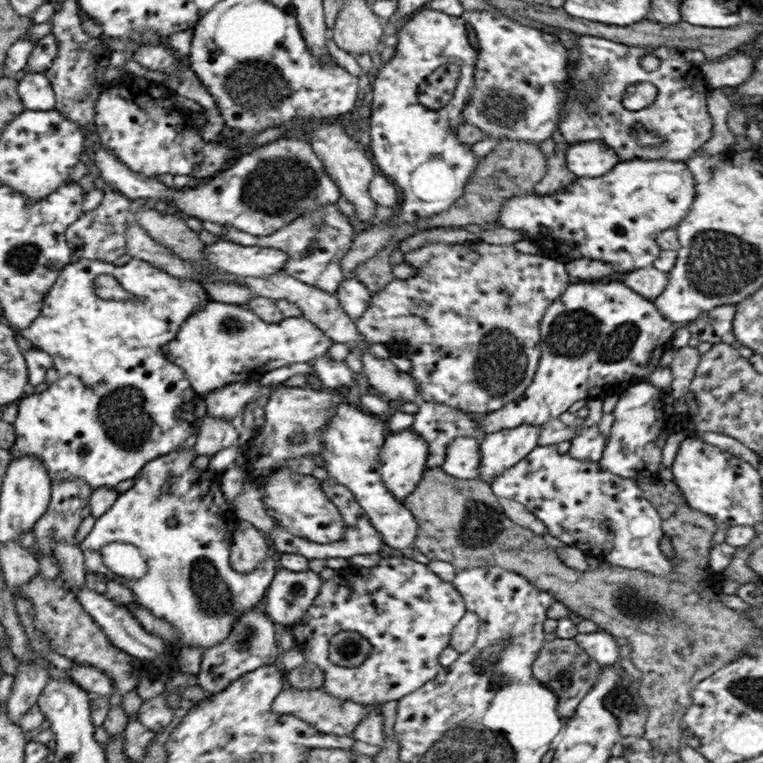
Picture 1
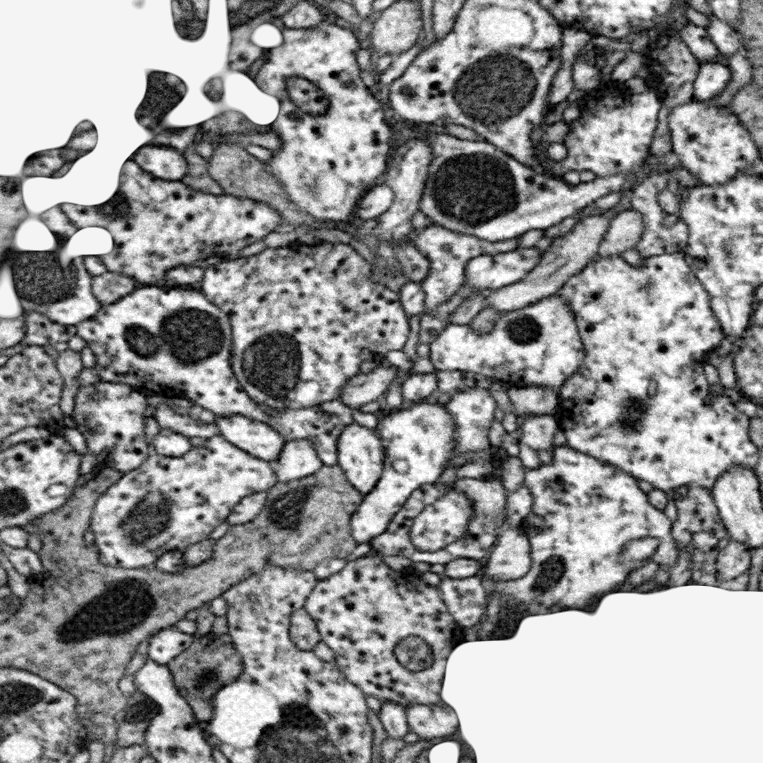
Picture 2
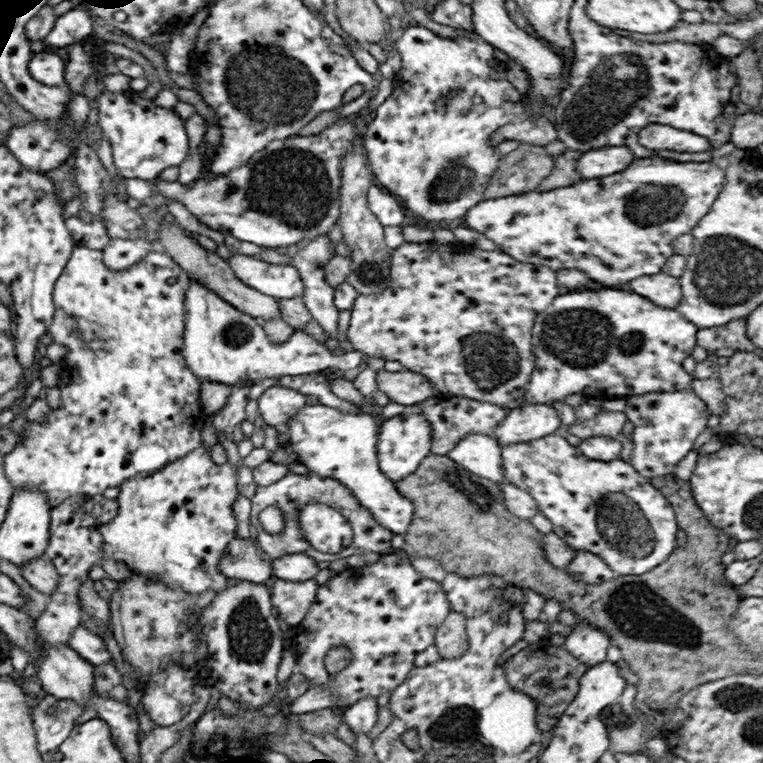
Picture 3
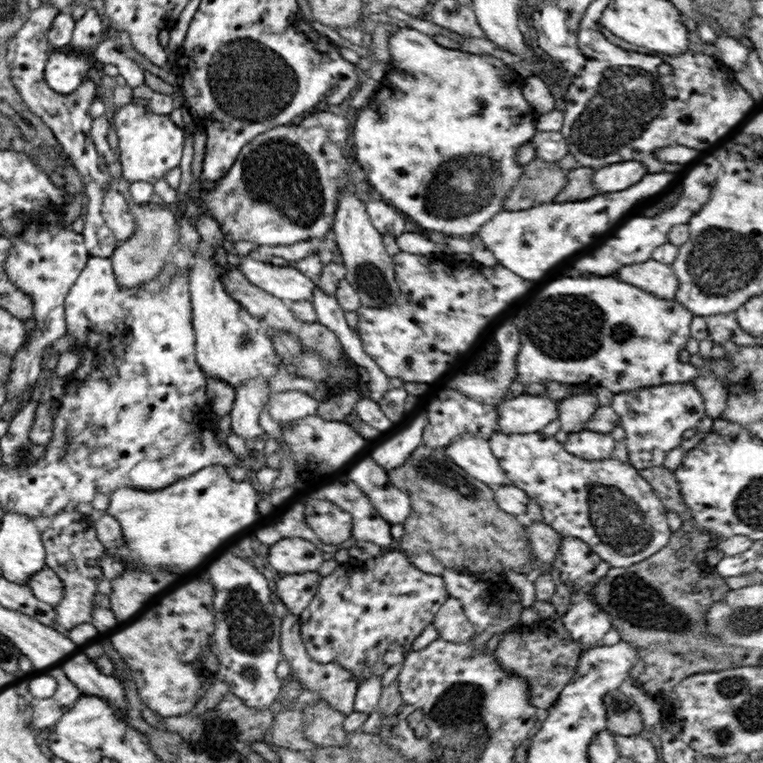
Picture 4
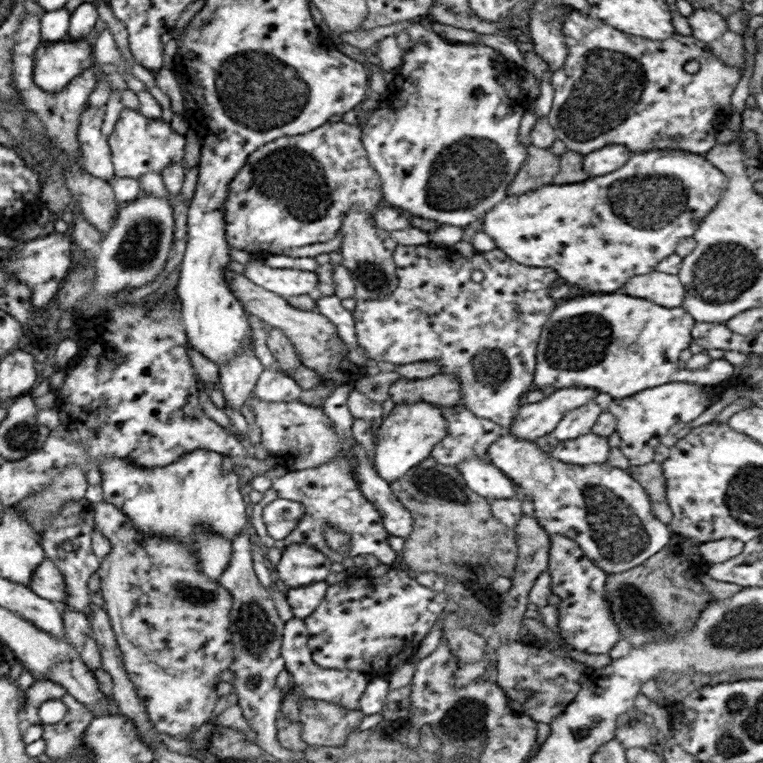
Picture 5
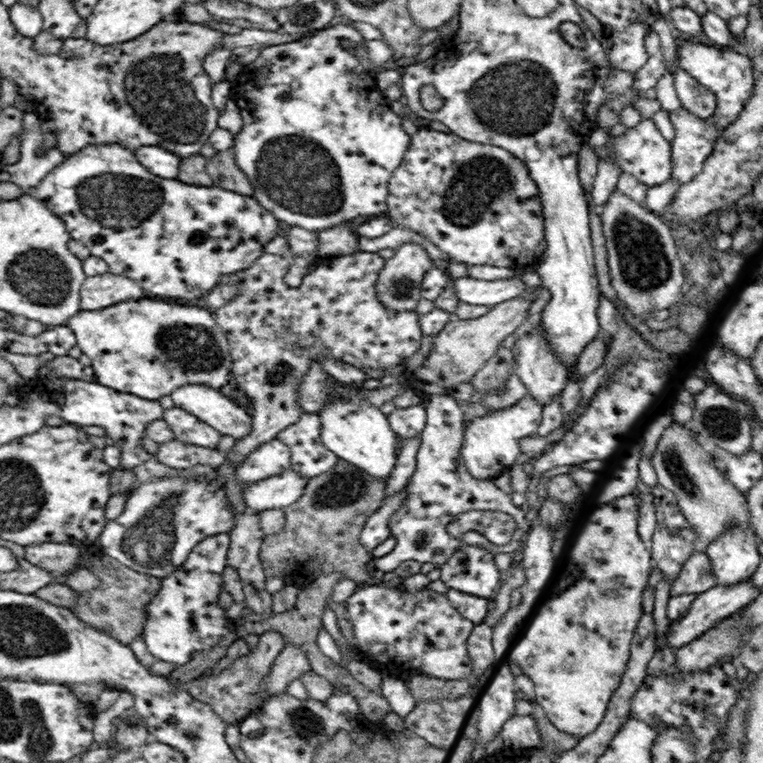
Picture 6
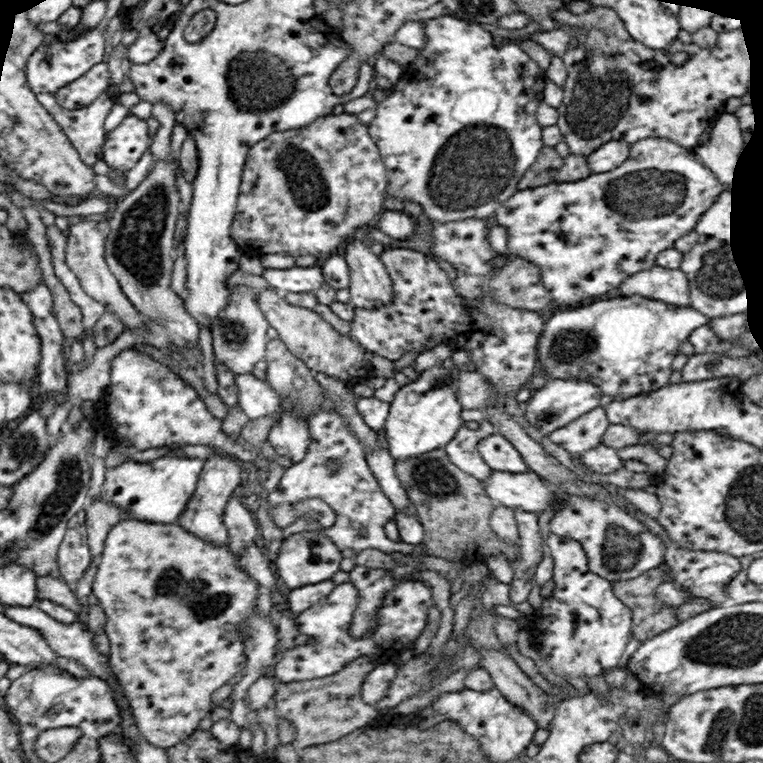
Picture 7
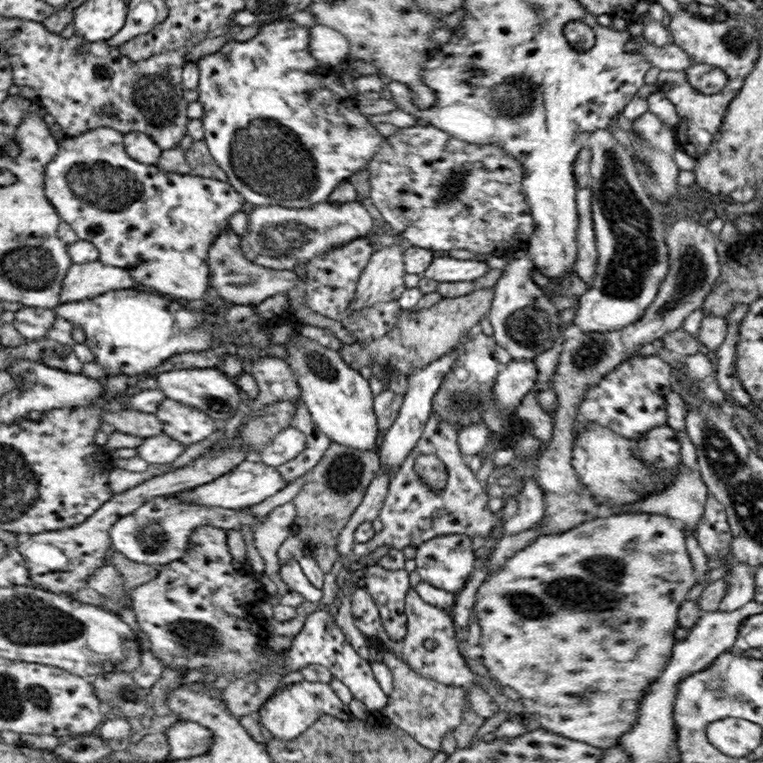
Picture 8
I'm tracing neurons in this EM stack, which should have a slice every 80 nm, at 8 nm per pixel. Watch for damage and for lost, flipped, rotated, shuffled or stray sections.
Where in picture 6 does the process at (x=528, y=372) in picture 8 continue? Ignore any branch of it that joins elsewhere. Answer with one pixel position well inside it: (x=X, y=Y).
(x=490, y=443)

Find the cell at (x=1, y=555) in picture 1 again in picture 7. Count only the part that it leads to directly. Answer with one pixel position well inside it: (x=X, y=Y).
(x=58, y=592)

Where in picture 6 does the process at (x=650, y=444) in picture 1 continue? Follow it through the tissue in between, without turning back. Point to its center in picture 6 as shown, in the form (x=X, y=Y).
(x=79, y=403)

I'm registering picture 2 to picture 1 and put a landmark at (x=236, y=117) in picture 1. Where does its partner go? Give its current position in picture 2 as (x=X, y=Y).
(x=515, y=117)

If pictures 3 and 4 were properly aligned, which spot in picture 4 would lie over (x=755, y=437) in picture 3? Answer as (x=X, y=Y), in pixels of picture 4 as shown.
(x=748, y=430)

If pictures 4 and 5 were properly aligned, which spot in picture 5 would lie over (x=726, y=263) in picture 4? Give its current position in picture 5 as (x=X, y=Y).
(x=726, y=272)

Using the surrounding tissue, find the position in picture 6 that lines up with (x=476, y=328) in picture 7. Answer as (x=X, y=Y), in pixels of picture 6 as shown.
(x=285, y=330)

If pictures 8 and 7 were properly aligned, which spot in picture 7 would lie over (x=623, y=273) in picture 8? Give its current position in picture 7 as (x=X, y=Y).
(x=149, y=269)

